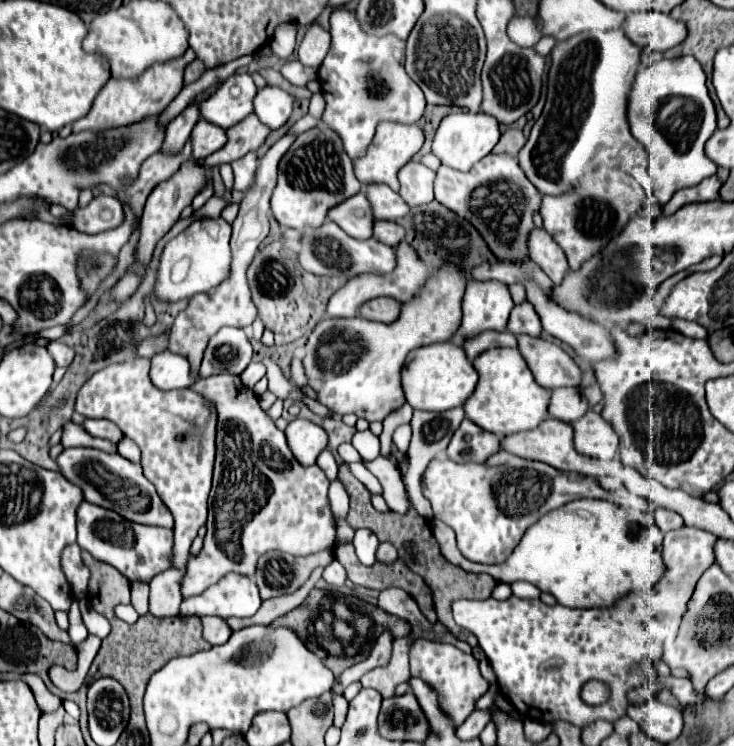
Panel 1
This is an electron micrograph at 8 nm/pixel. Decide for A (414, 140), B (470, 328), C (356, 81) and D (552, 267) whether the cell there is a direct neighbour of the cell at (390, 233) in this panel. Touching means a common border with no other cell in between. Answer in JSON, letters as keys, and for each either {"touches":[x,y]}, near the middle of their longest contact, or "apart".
{"A":"apart","B":"apart","C":"apart","D":"apart"}

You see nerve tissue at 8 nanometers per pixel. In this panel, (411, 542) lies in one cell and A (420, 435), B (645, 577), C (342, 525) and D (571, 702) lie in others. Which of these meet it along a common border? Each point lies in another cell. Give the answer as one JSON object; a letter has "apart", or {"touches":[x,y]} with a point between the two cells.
{"A":{"touches":[420,515]},"B":{"touches":[457,565]},"C":{"touches":[349,522]},"D":{"touches":[457,623]}}

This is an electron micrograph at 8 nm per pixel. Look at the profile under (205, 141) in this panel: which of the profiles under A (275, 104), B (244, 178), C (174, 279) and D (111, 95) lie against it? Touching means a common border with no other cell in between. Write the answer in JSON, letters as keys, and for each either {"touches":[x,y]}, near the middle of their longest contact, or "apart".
{"A":"apart","B":"apart","C":"apart","D":"apart"}

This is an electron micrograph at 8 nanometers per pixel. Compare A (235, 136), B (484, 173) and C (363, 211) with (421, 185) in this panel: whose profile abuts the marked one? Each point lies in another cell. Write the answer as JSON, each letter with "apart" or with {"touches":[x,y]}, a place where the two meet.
{"A":"apart","B":{"touches":[433,186]},"C":"apart"}

